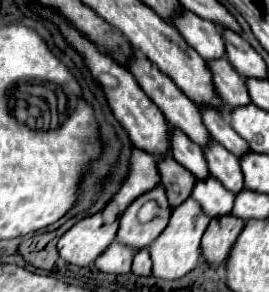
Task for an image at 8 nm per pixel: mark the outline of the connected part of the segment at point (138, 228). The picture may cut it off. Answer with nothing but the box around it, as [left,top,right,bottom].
[117,185,169,249]

